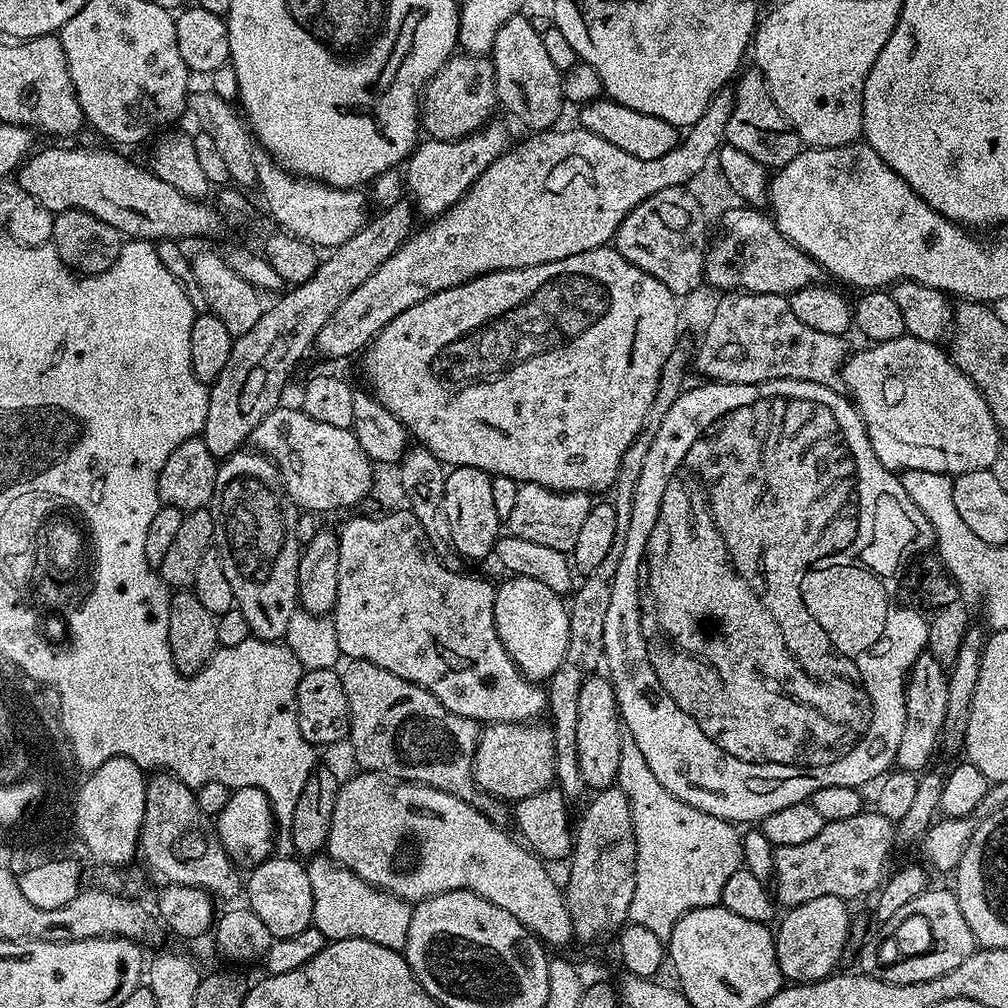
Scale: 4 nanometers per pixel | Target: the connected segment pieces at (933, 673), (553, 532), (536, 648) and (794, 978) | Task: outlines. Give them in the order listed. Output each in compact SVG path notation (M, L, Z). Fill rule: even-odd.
M922 654L908 671L904 685L906 722L902 726L902 742L898 742L895 767L906 772L923 773L929 767L932 755L938 752L942 722L946 722L946 692L948 672L933 656Z
M520 484L506 528L513 536L568 554L574 542L578 542L582 521L586 519L586 514L590 514L593 503L593 497L587 492L555 492L546 486Z
M515 575L506 580L504 585L501 583L497 587L494 598L494 626L498 630L498 638L502 638L502 646L506 646L510 658L525 678L533 682L547 682L554 670L562 666L562 657L566 655L566 642L570 638L568 608L560 594L539 580Z
M827 896L802 902L797 908L787 909L784 917L779 917L780 929L775 929L774 939L780 975L785 981L812 984L837 971L836 963L844 952L844 943L850 940L848 908L845 901Z

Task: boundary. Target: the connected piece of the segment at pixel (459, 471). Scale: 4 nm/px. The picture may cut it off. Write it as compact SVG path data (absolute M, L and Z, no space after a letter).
M474 466L452 468L444 478L442 520L457 556L465 561L488 560L493 555L495 542L502 532L498 510L494 510L492 477Z

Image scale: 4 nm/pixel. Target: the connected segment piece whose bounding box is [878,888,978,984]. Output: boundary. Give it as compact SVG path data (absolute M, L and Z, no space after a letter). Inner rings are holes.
M944 888L925 890L921 893L918 904L926 914L926 919L932 922L934 934L930 938L928 946L920 952L909 949L903 954L893 955L893 960L888 960L878 969L881 980L894 982L895 984L913 984L914 982L926 982L929 978L942 978L942 974L950 974L954 966L966 962L970 954L976 951L978 945L970 926L966 926L966 918L962 918L962 910L958 906L958 898L955 891Z

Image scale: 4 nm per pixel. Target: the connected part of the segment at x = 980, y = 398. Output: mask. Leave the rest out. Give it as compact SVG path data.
M905 334L894 338L890 342L864 347L868 348L862 349L861 352L853 351L845 359L842 384L845 389L848 387L846 389L847 393L854 401L861 420L864 421L864 429L868 431L872 448L876 451L876 457L878 462L882 462L882 466L892 469L897 474L904 470L934 470L935 472L945 472L945 474L953 478L966 474L970 470L991 469L993 467L992 463L1000 456L1000 443L1002 443L1000 428L994 422L994 414L990 412L990 406L986 402L986 398L974 386L974 382L970 382L970 378L966 378L966 374L962 374L962 370L958 370L958 366L952 361L951 355L945 349L943 352L939 343L930 340L919 340Z

